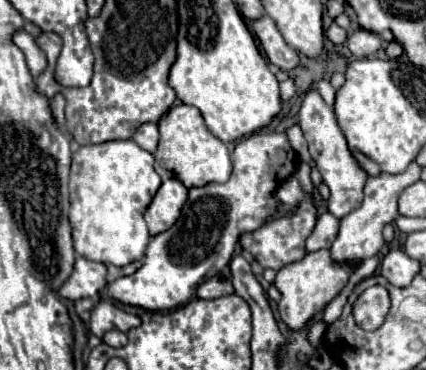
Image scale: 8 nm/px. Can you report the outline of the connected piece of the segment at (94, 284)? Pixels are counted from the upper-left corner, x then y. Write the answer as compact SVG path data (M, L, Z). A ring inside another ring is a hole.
M76 257L74 271L60 289L60 297L78 301L84 297L98 297L100 289L106 285L106 265Z

